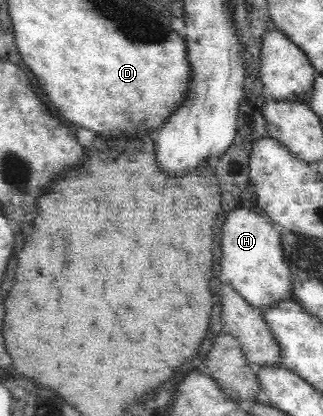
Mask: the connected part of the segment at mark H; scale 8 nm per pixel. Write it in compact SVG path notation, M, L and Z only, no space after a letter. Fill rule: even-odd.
M234 208L221 226L221 272L229 283L253 307L265 308L291 297L289 269L283 260L279 234L274 224L257 209Z

